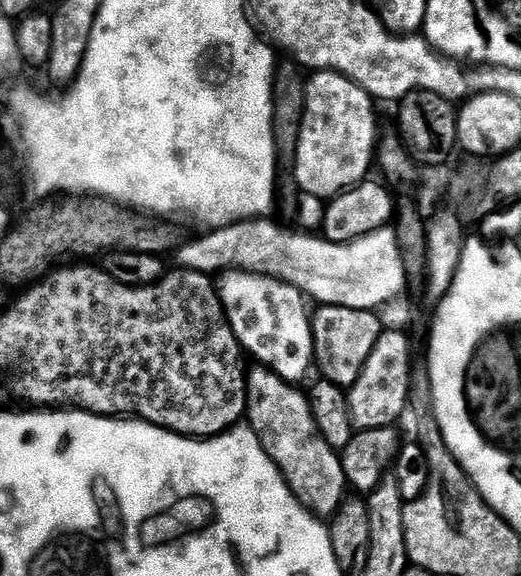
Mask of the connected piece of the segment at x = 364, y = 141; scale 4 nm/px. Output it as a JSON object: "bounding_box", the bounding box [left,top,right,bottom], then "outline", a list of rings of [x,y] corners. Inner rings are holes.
{"bounding_box":[292,70,379,200],"outline":[[[320,70],[309,75],[306,84],[306,111],[302,117],[298,151],[292,159],[294,178],[303,195],[311,194],[329,200],[351,186],[357,186],[369,175],[366,173],[370,170],[370,162],[372,166],[375,161],[376,139],[379,137],[378,126],[374,123],[374,106],[375,99],[364,88],[360,88],[351,78],[345,78],[336,70]]]}

